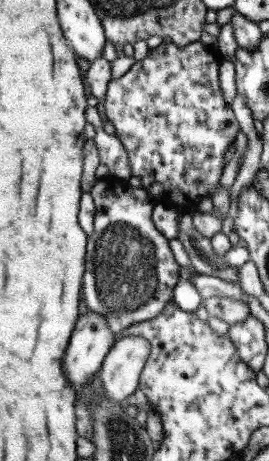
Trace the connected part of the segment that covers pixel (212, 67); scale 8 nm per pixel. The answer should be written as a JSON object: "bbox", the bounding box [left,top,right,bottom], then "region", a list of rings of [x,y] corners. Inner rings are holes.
{"bbox":[104,42,239,213],"region":[[[173,42],[161,43],[159,46],[153,49],[149,49],[147,56],[140,62],[135,63],[131,70],[119,77],[113,79],[109,84],[108,92],[104,99],[104,110],[106,119],[111,121],[115,126],[115,135],[124,143],[128,156],[130,157],[132,175],[141,179],[141,187],[148,190],[151,196],[157,201],[166,205],[168,209],[175,210],[177,213],[200,213],[198,208],[199,201],[203,197],[210,198],[211,195],[217,193],[217,187],[219,187],[219,179],[225,171],[225,155],[226,147],[234,141],[237,131],[239,131],[239,125],[234,120],[233,112],[230,111],[229,105],[226,105],[223,90],[221,89],[221,63],[226,58],[218,52],[216,49],[209,49],[203,45],[203,42],[195,42],[185,46],[179,46]]]}

